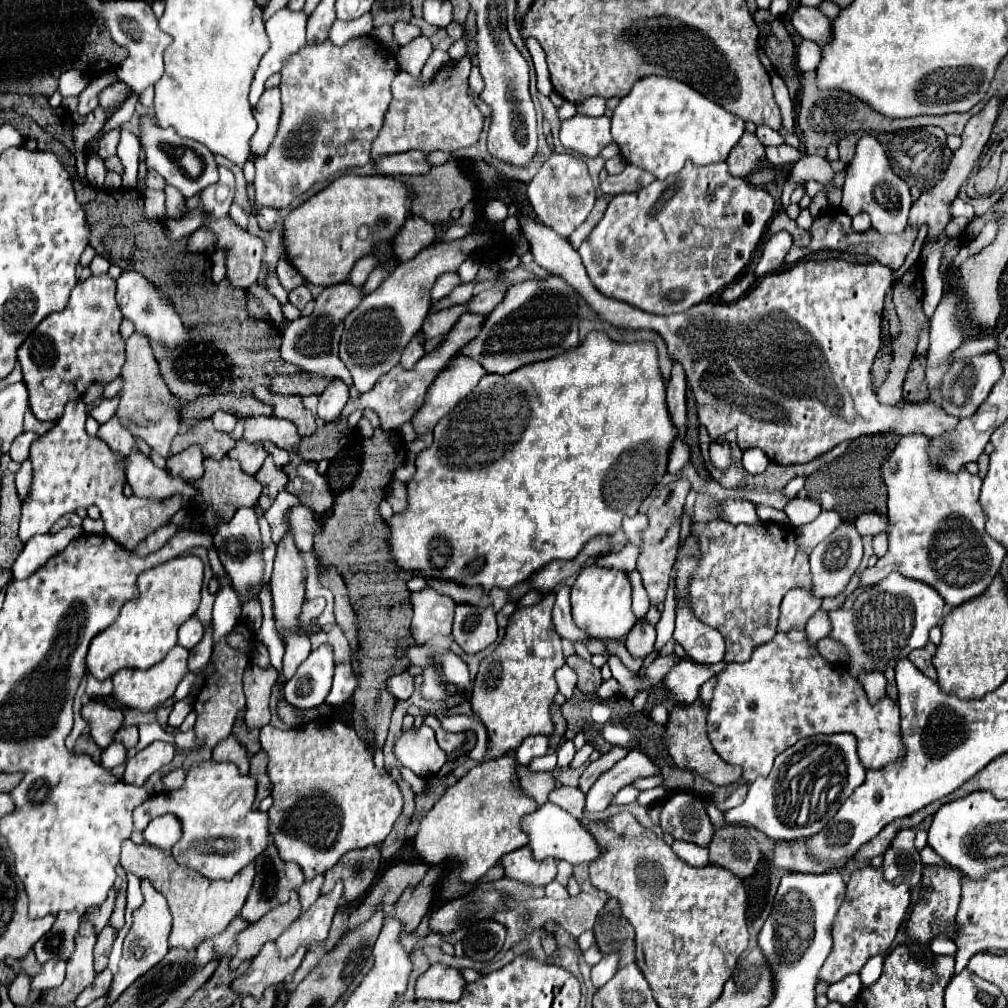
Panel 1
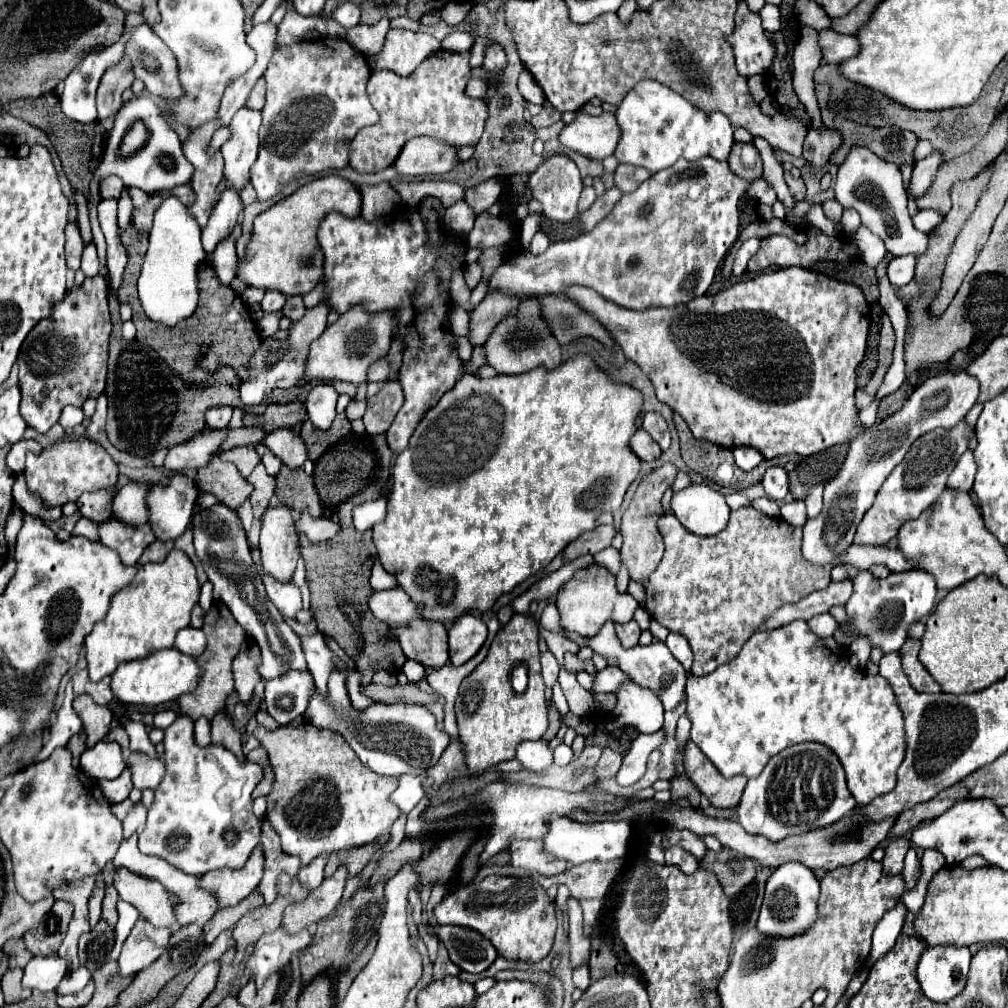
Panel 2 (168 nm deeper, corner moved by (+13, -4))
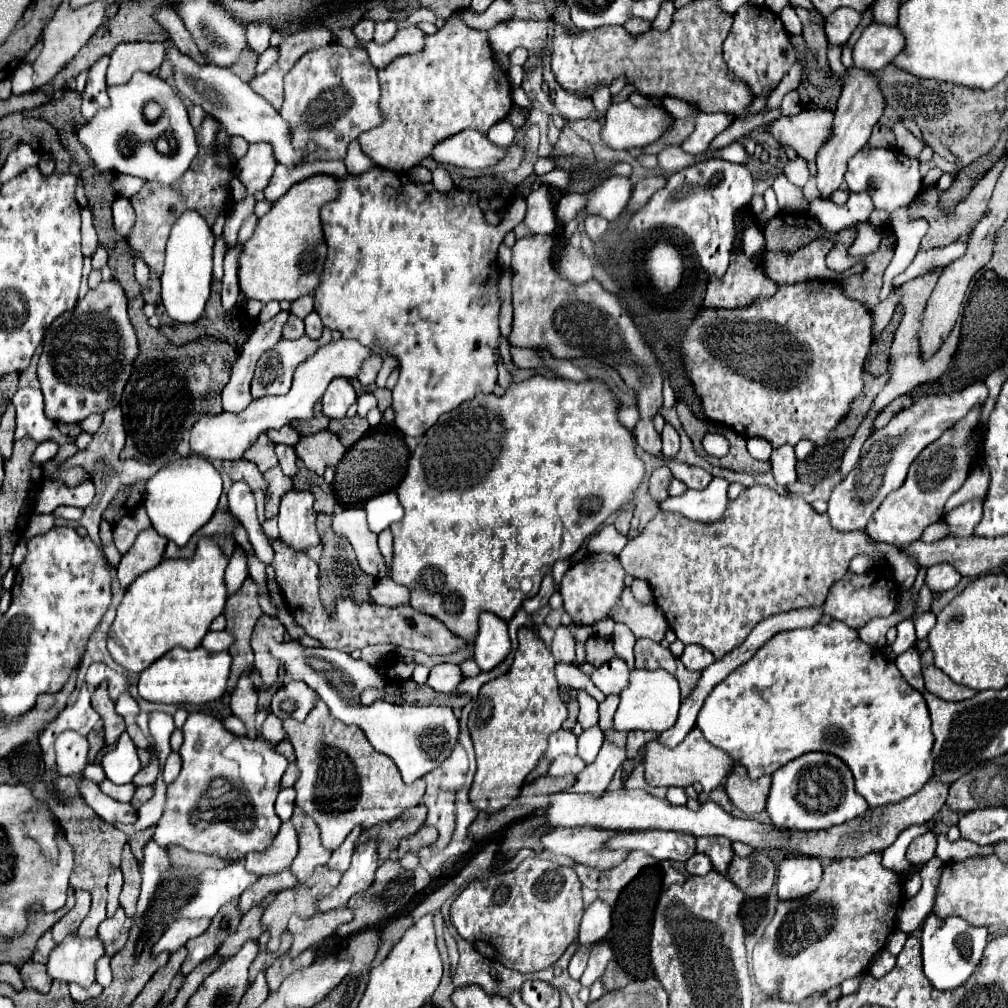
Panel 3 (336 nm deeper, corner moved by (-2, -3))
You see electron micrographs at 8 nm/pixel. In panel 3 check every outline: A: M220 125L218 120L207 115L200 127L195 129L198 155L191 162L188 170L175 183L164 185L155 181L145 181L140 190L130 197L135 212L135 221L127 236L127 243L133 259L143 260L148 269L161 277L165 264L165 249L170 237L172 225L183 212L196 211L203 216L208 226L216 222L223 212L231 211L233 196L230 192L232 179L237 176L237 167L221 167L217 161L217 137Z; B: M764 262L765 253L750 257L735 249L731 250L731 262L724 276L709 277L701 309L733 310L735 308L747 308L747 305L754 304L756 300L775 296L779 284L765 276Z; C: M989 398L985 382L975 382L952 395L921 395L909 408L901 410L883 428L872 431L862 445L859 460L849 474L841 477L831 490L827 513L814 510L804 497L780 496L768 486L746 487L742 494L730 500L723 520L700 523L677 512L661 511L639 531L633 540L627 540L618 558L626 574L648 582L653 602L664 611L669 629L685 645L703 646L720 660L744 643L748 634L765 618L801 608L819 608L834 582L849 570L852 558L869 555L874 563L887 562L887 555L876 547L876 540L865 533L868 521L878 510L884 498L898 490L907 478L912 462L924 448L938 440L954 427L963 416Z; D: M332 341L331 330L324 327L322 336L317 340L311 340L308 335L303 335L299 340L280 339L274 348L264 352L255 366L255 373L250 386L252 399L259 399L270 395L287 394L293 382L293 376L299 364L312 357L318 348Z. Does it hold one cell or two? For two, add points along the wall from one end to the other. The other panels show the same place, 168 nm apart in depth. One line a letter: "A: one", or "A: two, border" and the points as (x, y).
A: one
B: one
C: two, border (827, 513), (826, 515), (833, 527), (842, 531), (864, 531)
D: one

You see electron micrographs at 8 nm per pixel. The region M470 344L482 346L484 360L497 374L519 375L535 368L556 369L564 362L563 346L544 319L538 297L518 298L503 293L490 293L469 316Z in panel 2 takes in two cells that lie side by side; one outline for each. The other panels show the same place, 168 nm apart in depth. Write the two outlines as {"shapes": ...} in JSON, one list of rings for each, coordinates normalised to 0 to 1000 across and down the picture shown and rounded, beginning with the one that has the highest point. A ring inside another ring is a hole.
{"shapes":[[[[486,291],[479,296],[465,313],[465,332],[463,334],[466,341],[473,345],[479,343],[491,322],[514,307],[514,294],[507,294],[499,291]]],[[[534,295],[516,296],[512,310],[495,318],[478,343],[480,357],[493,371],[515,372],[531,365],[552,366],[560,359],[559,343],[540,316]]]]}

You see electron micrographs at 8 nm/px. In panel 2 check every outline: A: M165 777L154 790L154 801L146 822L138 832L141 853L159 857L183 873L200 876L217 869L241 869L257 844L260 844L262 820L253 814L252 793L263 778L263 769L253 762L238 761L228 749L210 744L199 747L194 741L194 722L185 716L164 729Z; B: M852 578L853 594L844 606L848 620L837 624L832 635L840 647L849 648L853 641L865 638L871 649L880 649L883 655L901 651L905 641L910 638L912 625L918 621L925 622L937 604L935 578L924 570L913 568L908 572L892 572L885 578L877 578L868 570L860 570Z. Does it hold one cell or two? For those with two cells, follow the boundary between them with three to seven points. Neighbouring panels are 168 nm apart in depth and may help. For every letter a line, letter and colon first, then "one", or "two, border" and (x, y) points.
A: one
B: one

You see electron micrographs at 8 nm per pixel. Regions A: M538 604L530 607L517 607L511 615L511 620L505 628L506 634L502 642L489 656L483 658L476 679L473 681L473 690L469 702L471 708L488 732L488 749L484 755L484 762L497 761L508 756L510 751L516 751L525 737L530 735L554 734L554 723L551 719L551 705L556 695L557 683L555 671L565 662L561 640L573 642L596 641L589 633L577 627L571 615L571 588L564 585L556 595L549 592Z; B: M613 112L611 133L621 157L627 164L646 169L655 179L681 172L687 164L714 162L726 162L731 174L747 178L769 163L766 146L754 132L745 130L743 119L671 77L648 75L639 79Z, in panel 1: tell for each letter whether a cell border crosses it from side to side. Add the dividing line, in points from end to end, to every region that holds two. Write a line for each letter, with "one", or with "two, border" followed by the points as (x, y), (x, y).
A: two, border (555, 595), (551, 610), (551, 620), (557, 635), (561, 639)
B: two, border (745, 130), (733, 146), (724, 161)

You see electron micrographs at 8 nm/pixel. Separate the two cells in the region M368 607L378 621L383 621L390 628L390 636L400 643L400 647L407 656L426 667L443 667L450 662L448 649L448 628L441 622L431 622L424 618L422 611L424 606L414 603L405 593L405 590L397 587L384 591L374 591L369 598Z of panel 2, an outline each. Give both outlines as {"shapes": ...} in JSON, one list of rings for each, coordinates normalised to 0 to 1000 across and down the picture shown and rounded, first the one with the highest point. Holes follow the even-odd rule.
{"shapes":[[[[394,582],[381,586],[371,586],[366,593],[365,602],[375,616],[388,621],[404,621],[413,615],[421,615],[419,606],[421,601],[411,598],[402,588]]],[[[409,616],[404,621],[388,621],[387,631],[397,638],[404,651],[423,662],[439,662],[446,657],[444,623],[438,617]]]]}

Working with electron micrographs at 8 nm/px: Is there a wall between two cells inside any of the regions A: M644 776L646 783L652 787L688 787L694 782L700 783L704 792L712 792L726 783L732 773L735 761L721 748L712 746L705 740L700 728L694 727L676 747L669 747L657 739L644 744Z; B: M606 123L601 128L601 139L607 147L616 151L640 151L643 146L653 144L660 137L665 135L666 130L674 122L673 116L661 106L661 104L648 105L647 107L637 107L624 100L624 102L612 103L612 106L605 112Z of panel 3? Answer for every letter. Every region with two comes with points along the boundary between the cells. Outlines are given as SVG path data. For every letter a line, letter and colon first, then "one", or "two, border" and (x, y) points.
A: one
B: one

